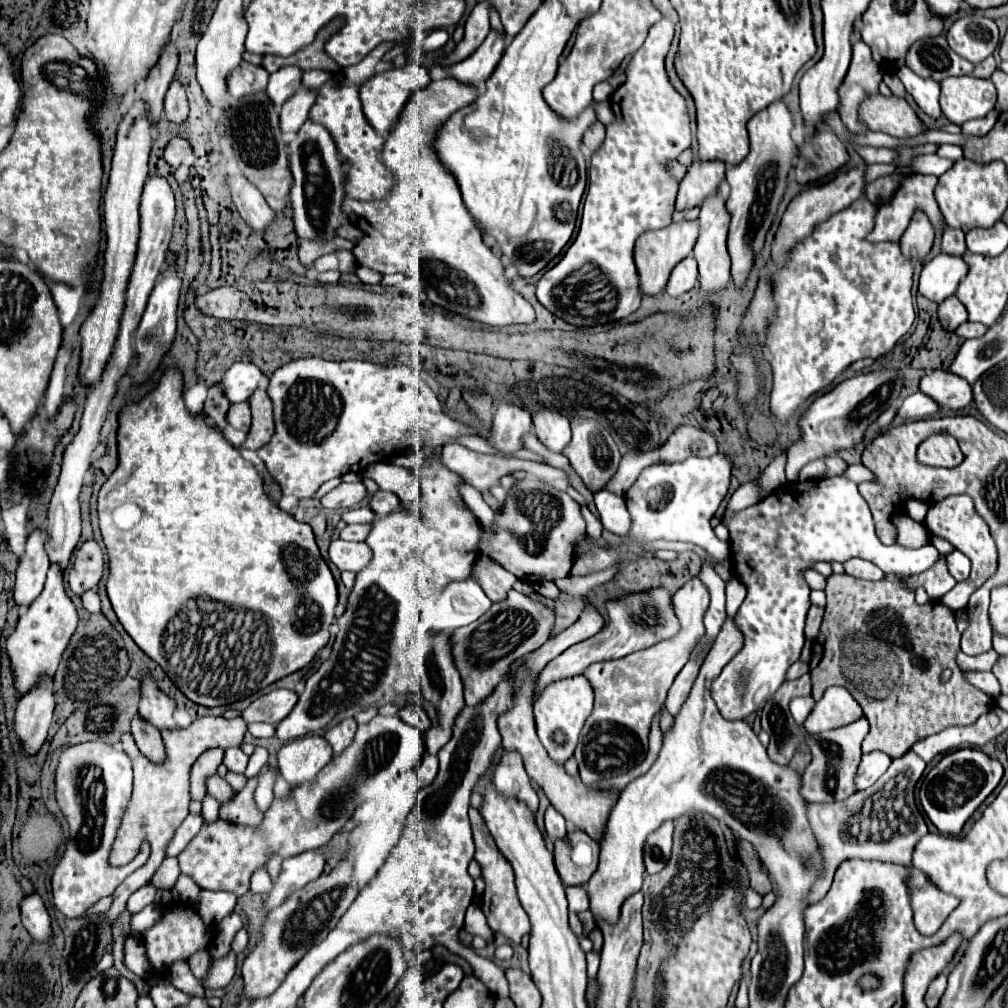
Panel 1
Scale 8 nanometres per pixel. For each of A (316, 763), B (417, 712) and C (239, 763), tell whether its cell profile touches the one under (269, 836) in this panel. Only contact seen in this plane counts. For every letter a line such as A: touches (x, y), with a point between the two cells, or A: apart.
A: touches (315, 777)
B: touches (403, 719)
C: apart

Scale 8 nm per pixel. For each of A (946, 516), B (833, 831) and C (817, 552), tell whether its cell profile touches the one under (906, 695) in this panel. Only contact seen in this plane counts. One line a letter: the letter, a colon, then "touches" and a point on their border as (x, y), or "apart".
A: touches (947, 605)
B: touches (901, 756)
C: touches (896, 572)

